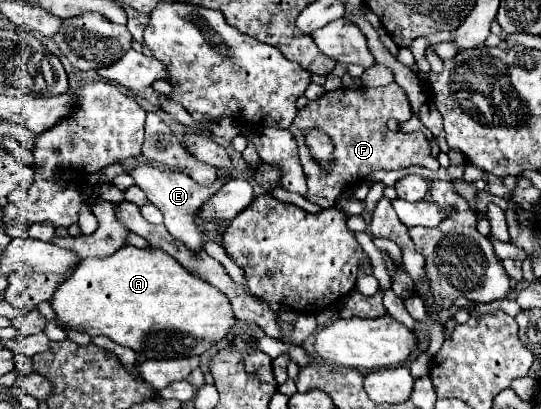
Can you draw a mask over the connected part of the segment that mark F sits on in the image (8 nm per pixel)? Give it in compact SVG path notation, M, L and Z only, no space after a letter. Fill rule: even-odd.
M390 84L384 88L344 88L326 92L322 98L308 102L306 108L298 110L292 128L288 130L294 134L298 142L298 160L304 170L304 178L308 184L306 200L312 204L318 204L322 208L334 206L336 198L364 182L372 172L376 170L400 170L408 166L424 166L430 170L438 170L440 164L432 156L430 144L422 132L392 132L388 130L386 122L395 119L399 122L408 121L411 118L410 106L406 92L398 84ZM306 130L324 130L334 144L334 168L332 172L324 172L316 162L310 158L306 144L304 144L304 132Z

